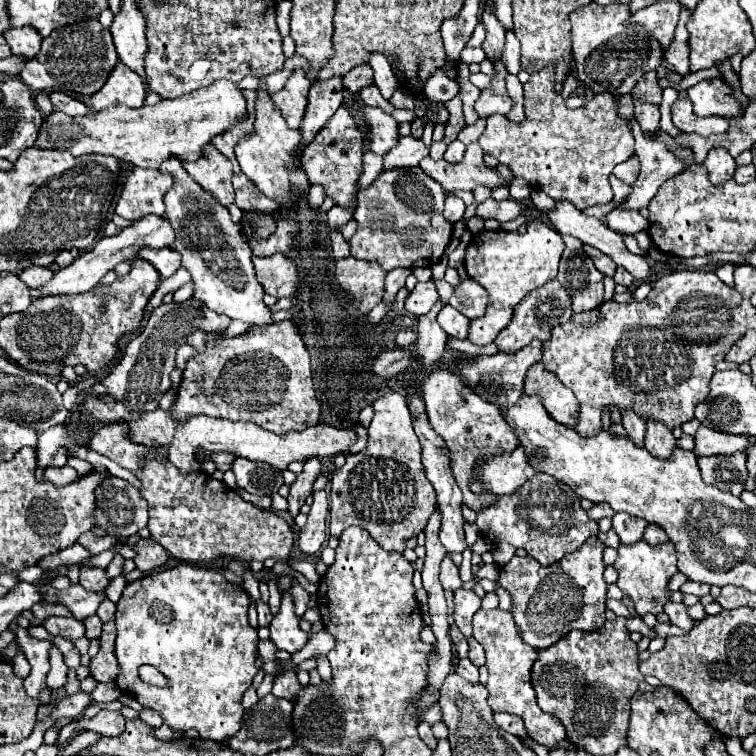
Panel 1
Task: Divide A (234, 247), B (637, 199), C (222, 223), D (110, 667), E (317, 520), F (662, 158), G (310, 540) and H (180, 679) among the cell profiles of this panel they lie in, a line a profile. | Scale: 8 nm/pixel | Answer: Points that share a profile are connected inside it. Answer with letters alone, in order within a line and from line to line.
A C
B F
D
E G
H

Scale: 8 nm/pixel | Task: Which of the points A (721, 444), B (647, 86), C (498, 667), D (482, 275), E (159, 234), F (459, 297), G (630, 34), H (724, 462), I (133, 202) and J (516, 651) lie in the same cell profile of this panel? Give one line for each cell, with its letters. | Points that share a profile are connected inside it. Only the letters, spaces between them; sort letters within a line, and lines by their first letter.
A
B
C J
D
E
F
G
H
I

